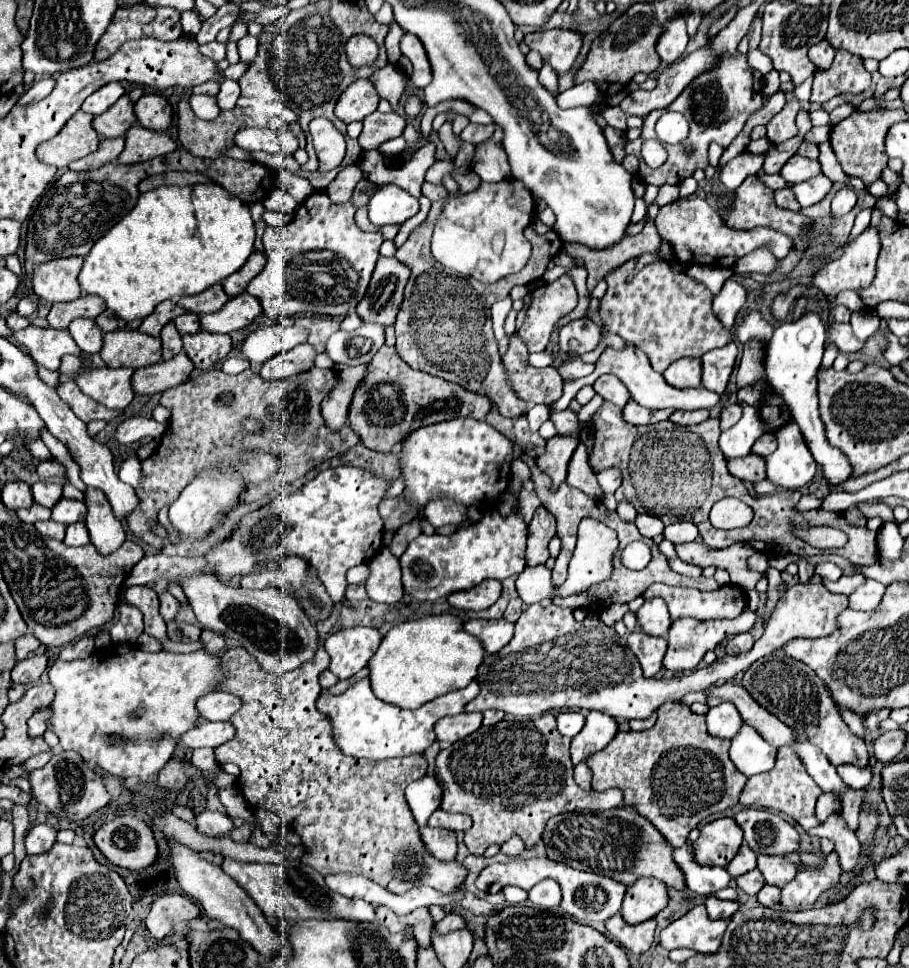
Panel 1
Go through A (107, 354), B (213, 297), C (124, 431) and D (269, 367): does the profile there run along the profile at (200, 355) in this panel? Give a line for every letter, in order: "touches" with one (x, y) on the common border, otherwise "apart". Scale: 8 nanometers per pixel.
A: apart
B: apart
C: apart
D: apart

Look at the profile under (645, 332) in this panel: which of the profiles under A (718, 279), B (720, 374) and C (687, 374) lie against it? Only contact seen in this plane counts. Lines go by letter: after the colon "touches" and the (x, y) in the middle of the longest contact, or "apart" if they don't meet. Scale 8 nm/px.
A: touches (699, 282)
B: touches (717, 348)
C: touches (680, 358)

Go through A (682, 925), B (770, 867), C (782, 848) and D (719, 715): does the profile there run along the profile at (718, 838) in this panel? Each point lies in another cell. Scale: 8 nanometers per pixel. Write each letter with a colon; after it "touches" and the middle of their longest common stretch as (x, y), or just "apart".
A: apart
B: apart
C: touches (740, 828)
D: apart

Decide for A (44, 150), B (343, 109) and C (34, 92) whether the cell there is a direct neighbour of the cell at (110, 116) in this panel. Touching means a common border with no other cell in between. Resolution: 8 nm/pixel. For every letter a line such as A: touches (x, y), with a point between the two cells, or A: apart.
A: touches (93, 128)
B: apart
C: apart

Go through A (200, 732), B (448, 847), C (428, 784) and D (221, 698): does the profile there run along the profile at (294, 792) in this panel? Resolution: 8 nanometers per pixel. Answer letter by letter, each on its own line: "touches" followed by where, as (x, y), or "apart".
A: touches (230, 738)
B: touches (430, 850)
C: touches (407, 801)
D: touches (235, 696)

